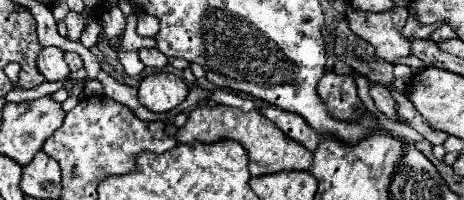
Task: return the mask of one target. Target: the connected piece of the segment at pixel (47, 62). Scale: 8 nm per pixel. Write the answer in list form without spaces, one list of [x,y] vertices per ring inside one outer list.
[[[44,48],[36,58],[36,66],[46,82],[64,80],[68,78],[68,72],[70,72],[68,64],[64,62],[64,52],[56,48]]]

